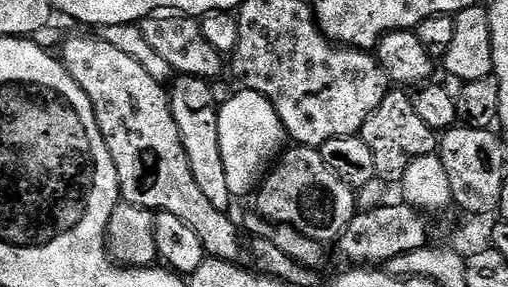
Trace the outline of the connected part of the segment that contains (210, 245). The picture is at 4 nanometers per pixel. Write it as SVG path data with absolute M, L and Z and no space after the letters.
M81 34L78 38L64 39L63 45L59 50L59 57L61 63L67 68L67 72L71 72L71 76L75 80L75 84L79 84L79 88L83 88L83 92L87 92L87 100L91 100L91 104L95 108L95 116L99 124L99 132L103 132L103 140L107 144L107 152L111 152L111 160L115 160L115 172L119 176L119 188L121 189L122 199L131 204L135 204L144 210L151 210L163 214L170 214L171 216L179 216L179 220L183 220L183 224L187 224L187 228L192 228L195 236L199 236L199 240L203 243L206 255L220 262L232 262L234 264L241 264L247 258L247 242L246 239L241 239L243 230L240 225L237 226L228 218L226 211L218 206L216 202L207 200L207 196L203 196L203 192L199 189L199 184L195 182L195 175L191 172L191 164L187 160L187 152L183 146L183 140L179 134L179 128L173 119L171 112L171 104L169 103L169 90L166 89L162 83L155 76L151 76L151 72L147 72L147 68L143 68L143 64L139 64L139 60L131 60L131 56L127 56L127 52L119 52L119 48L111 48L111 44L101 41L100 37L93 36L88 38L87 35Z

